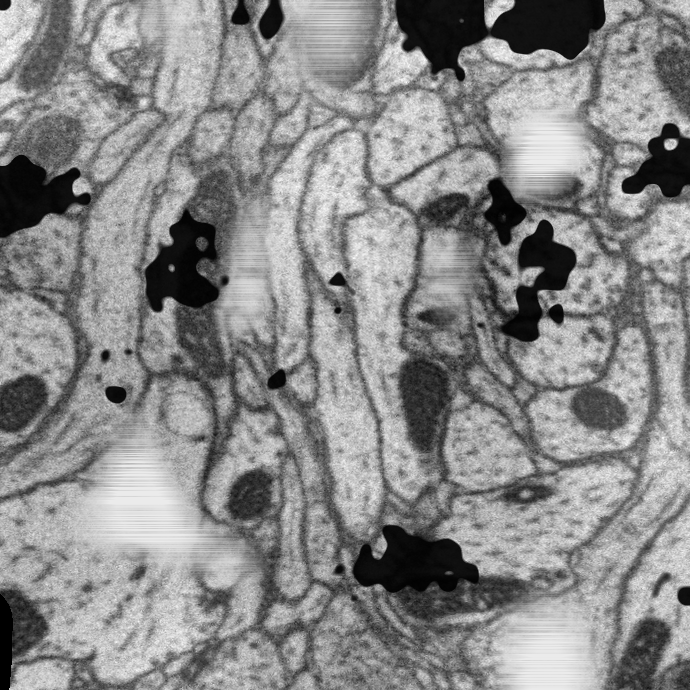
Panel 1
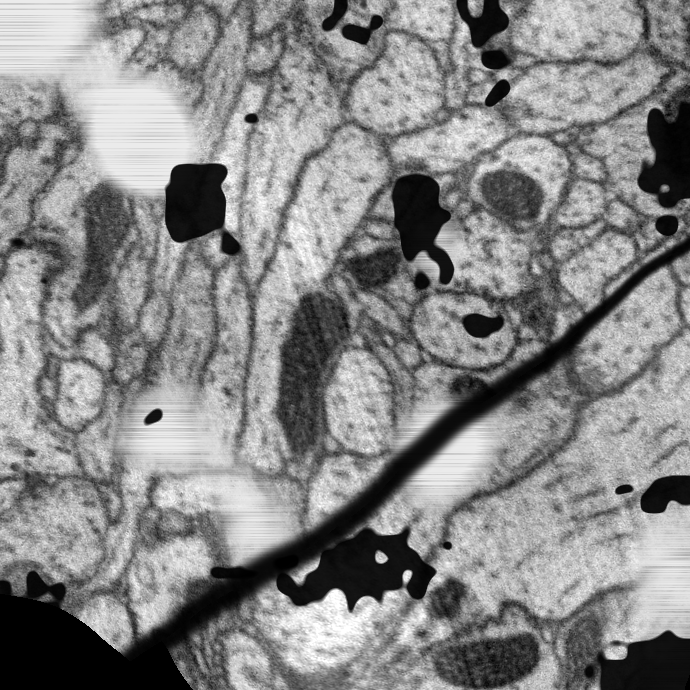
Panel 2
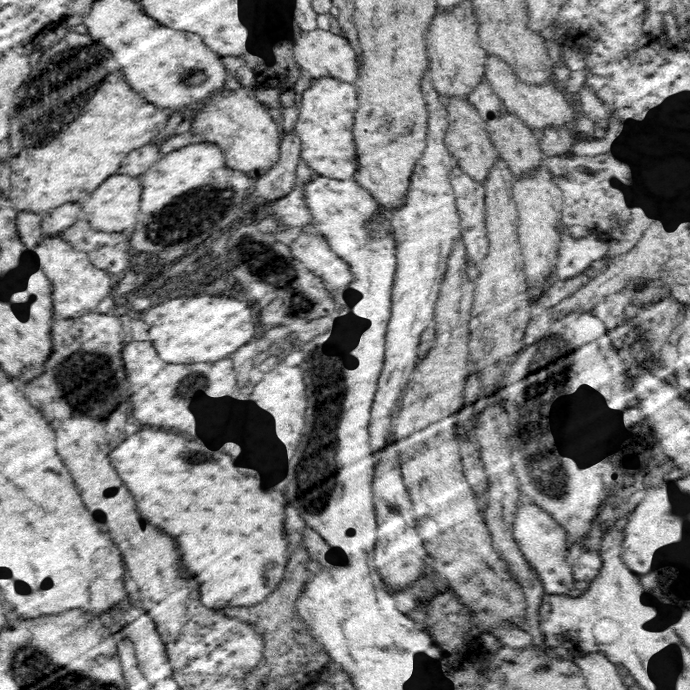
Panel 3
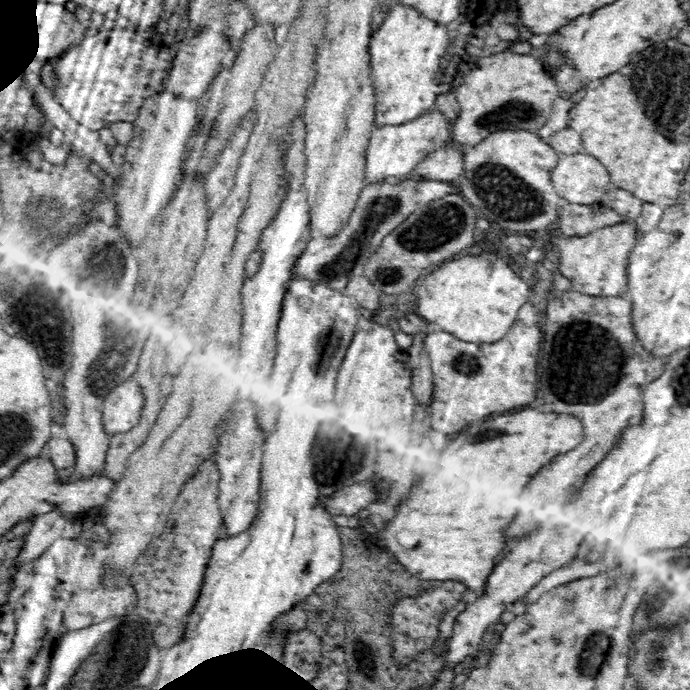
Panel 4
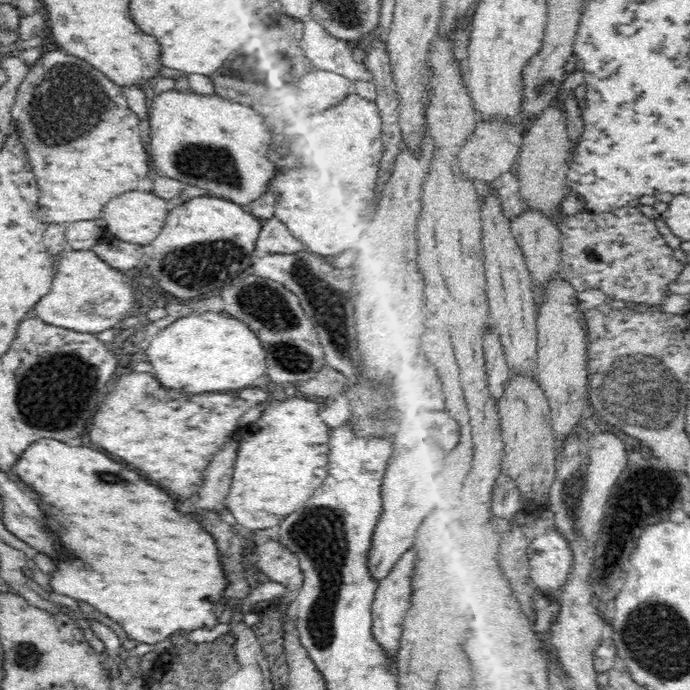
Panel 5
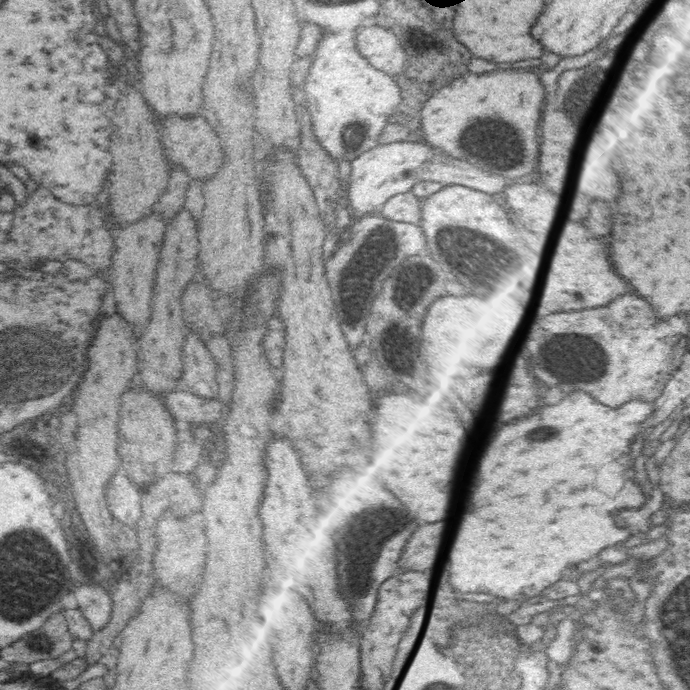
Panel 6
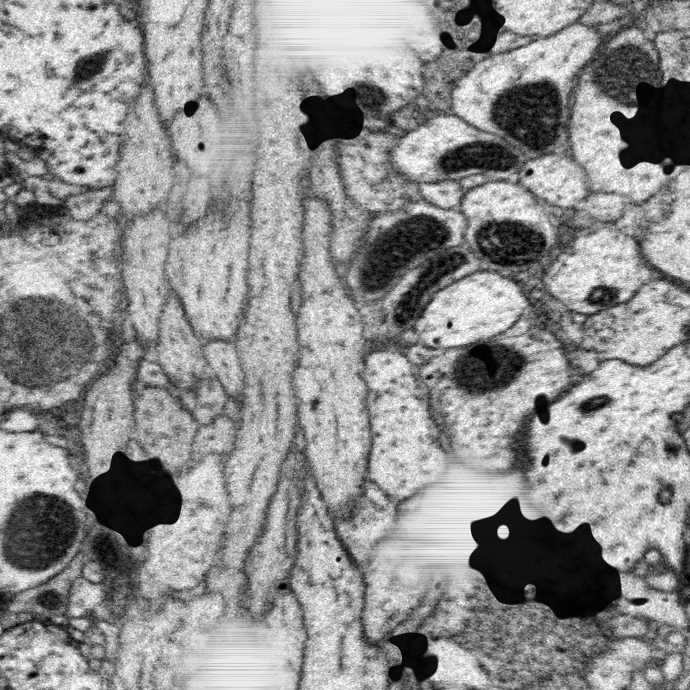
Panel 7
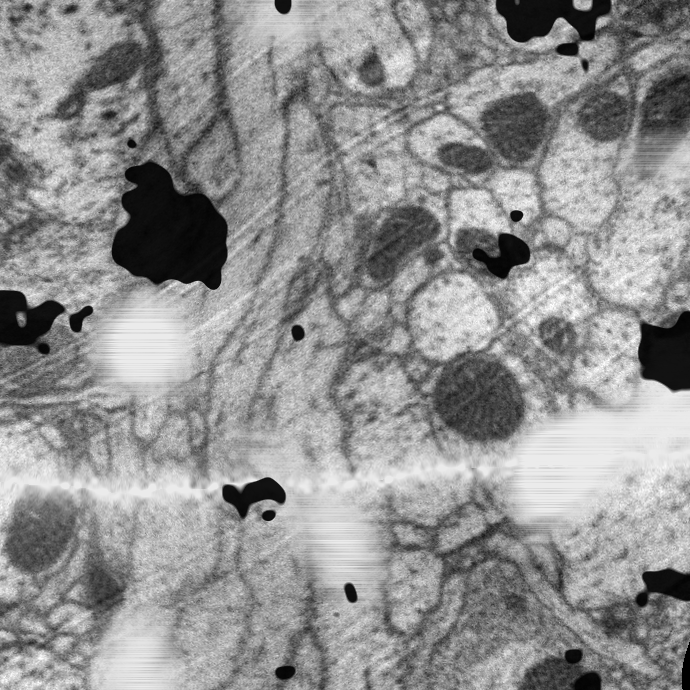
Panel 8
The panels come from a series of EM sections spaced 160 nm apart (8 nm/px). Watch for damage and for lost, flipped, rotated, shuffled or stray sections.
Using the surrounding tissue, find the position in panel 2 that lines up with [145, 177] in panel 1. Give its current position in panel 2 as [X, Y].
[132, 41]

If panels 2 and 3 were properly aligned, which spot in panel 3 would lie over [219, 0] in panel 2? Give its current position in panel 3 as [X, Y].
[517, 132]

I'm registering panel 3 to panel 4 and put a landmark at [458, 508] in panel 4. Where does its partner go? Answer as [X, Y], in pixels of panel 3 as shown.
[196, 526]

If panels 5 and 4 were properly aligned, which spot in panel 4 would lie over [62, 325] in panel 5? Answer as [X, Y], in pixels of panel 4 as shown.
[604, 296]

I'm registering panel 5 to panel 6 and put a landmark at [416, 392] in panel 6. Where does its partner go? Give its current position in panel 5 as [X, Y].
[281, 388]

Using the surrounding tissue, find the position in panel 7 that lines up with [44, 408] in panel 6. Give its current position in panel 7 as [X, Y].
[65, 390]

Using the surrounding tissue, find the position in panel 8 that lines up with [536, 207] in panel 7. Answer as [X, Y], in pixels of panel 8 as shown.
[502, 216]

